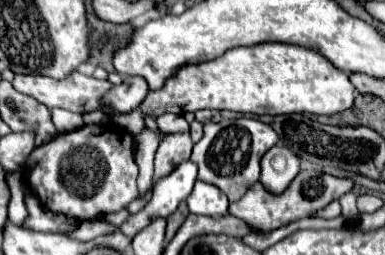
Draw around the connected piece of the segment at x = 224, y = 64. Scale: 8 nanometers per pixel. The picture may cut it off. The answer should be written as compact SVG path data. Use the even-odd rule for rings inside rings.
M255 44L249 48L233 48L223 56L191 64L181 68L173 78L165 82L161 90L149 92L137 110L119 114L113 118L117 126L129 130L133 136L143 132L145 116L161 116L167 112L185 114L197 112L201 108L209 110L235 110L241 114L291 114L291 112L309 112L309 114L339 114L353 106L353 84L347 74L333 68L327 58L321 54L289 46L289 44Z

